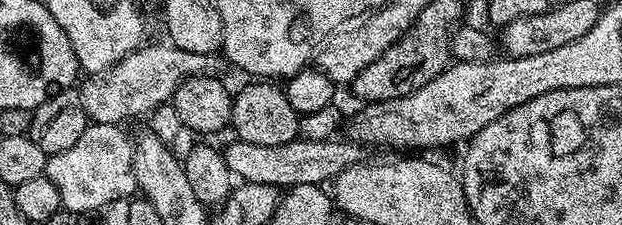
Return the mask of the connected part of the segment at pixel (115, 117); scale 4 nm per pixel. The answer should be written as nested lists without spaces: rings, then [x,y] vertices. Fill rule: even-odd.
[[[171,43],[164,44],[146,44],[126,55],[118,65],[112,65],[107,72],[86,76],[86,81],[80,82],[83,107],[92,124],[121,125],[128,117],[144,118],[159,106],[172,102],[179,83],[188,77],[204,77],[218,72],[216,56],[195,55]]]

